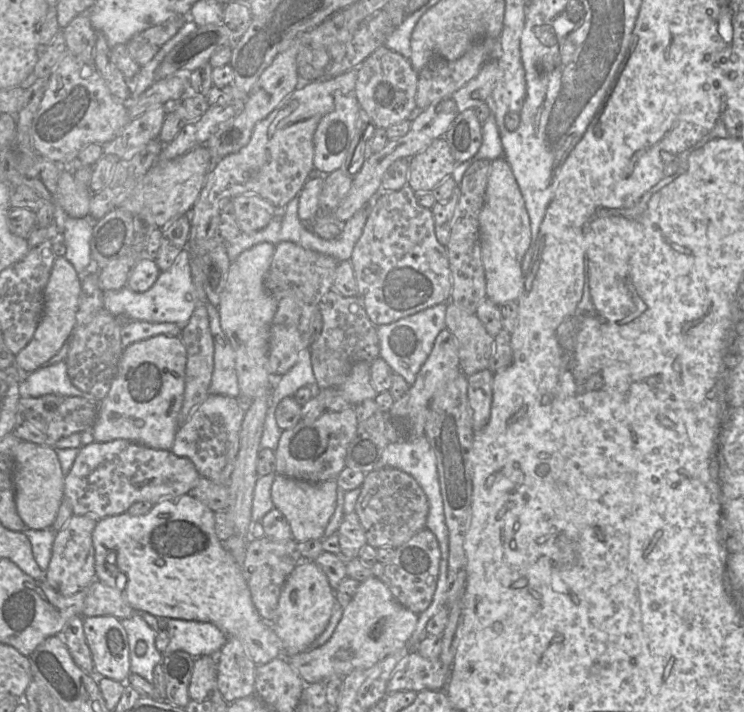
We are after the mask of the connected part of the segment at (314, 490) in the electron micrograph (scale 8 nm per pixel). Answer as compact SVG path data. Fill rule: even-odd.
M280 474L275 476L271 487L272 502L287 519L296 542L324 539L325 529L335 511L337 489L336 480L311 483Z

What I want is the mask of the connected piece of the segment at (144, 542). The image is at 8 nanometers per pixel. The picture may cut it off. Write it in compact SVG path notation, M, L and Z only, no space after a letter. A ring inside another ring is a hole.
M188 493L175 499L161 500L144 515L122 513L99 519L92 533L95 576L117 589L118 573L124 573L127 583L123 592L129 605L137 612L212 623L228 637L238 639L256 665L263 665L282 656L281 644L273 626L261 618L253 604L243 567L221 545L215 532L214 513Z

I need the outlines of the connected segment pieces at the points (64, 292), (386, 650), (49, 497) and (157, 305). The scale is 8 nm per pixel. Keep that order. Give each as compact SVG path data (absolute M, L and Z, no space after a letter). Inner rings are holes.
M56 256L45 287L44 311L40 322L30 342L15 355L15 363L27 374L45 365L70 338L76 324L80 291L80 275L65 257Z
M372 576L359 584L327 642L288 657L287 662L306 684L344 677L357 668L371 667L405 647L417 622L418 615L401 605L380 578Z
M20 441L13 449L12 481L17 513L30 529L52 528L64 498L64 478L56 449L27 441Z
M186 247L176 257L172 266L161 271L153 286L145 292L137 293L128 286L117 290L103 291L104 307L116 317L127 317L153 323L174 323L184 326L190 319L197 304L197 295L192 281L189 253Z

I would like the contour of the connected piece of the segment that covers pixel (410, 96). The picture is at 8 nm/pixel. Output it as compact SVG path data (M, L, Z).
M379 47L357 69L357 79L353 94L360 108L372 119L376 127L385 130L394 124L409 119L416 110L418 73L410 60L385 47Z

